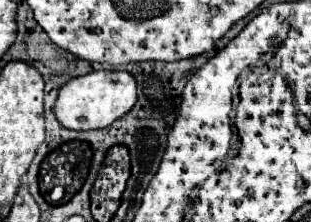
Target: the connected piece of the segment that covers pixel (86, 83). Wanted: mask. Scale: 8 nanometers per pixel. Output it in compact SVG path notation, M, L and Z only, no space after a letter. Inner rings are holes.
M91 71L87 75L75 77L59 89L55 101L57 121L73 131L93 131L105 129L113 121L121 119L137 101L137 83L135 77L127 71Z

